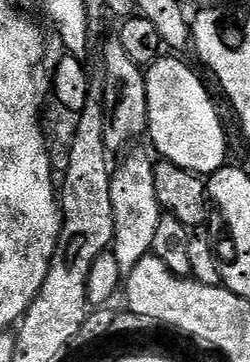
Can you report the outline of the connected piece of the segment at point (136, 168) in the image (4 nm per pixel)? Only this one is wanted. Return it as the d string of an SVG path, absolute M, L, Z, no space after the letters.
M131 149L125 155L127 158L119 166L113 167L110 176L112 216L114 217L114 245L112 249L124 272L136 268L136 264L140 264L140 260L144 260L150 253L156 227L160 224L164 213L160 200L156 200L155 159L149 158L144 151L138 149Z

